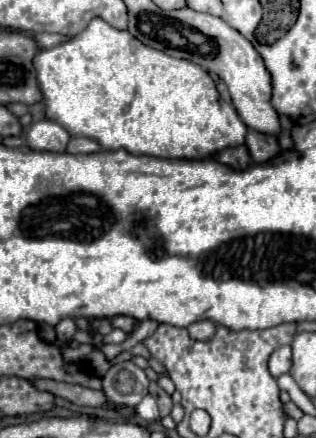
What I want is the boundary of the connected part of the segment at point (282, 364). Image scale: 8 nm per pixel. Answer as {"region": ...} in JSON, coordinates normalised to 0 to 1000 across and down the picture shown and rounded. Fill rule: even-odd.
{"region":[[[899,788],[899,792],[873,797],[854,815],[848,838],[854,838],[854,852],[867,861],[886,861],[892,852],[911,852],[918,838],[924,838],[924,797],[918,797],[918,788]]]}

